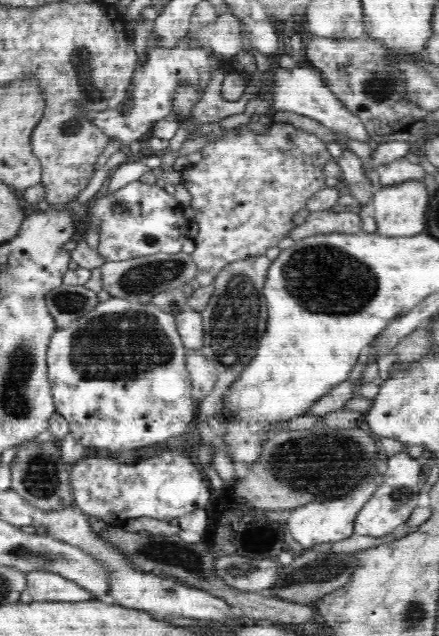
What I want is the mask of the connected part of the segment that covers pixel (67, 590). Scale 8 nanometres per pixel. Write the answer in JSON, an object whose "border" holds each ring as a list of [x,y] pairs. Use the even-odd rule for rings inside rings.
{"border":[[[42,570],[26,574],[27,591],[33,601],[82,602],[92,600],[91,593],[74,582]]]}

